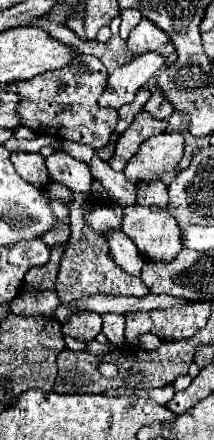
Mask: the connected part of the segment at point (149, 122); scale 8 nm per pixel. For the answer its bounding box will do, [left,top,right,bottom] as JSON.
[108,111,168,171]

